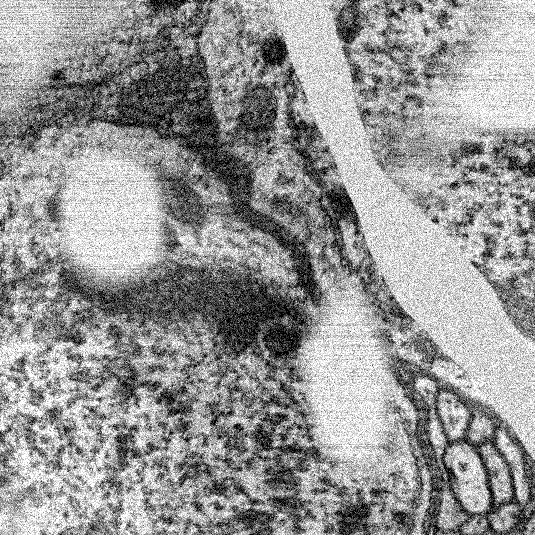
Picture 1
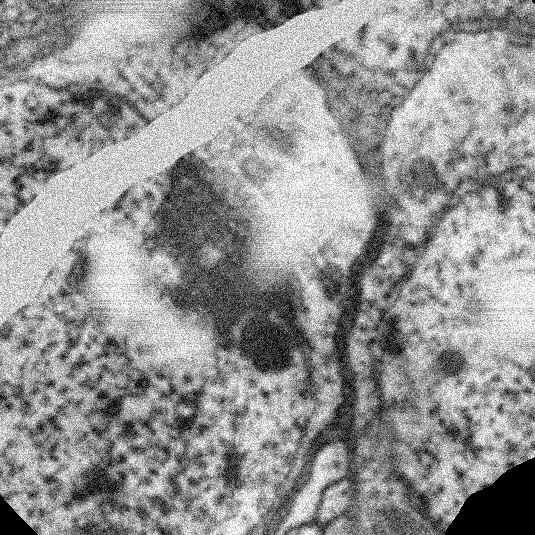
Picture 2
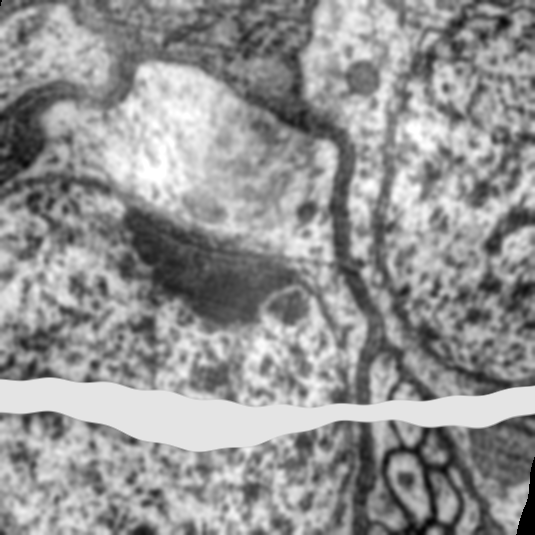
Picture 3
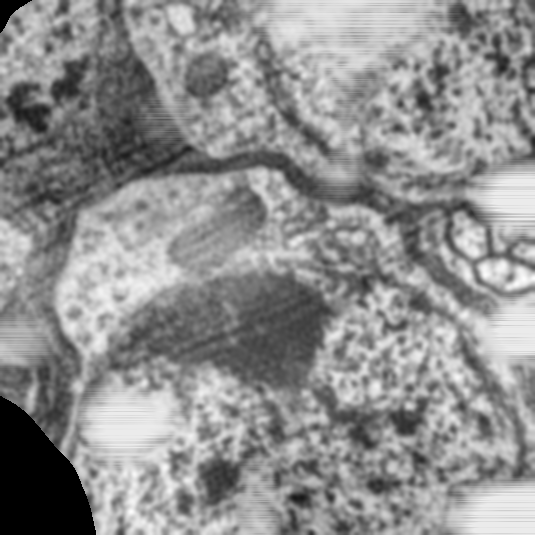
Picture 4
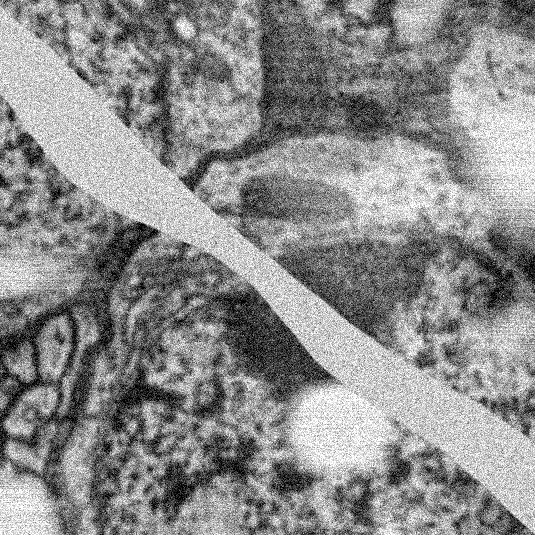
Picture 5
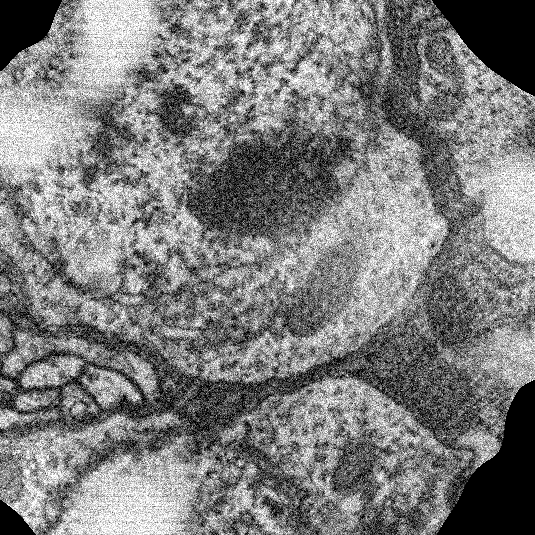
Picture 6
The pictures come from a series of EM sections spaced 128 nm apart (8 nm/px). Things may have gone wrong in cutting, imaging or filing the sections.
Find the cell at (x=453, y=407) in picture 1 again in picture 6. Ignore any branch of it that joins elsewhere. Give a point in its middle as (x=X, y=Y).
(x=112, y=390)

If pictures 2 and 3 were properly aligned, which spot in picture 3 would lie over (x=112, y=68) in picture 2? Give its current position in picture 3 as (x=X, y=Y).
(x=63, y=149)

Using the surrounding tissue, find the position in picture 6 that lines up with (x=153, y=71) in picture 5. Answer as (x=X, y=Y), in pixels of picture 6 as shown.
(x=308, y=496)

